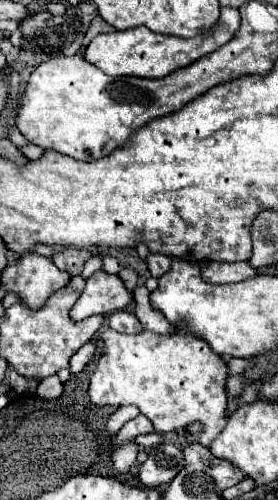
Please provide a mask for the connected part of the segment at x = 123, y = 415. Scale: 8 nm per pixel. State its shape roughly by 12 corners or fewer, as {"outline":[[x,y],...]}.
{"outline":[[134,405],[120,407],[106,423],[108,433],[134,419],[140,411]]}

